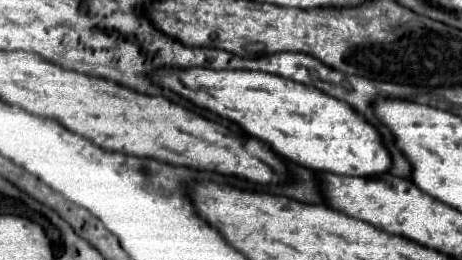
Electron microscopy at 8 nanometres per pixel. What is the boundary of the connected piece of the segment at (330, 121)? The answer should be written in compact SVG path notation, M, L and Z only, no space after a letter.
M202 67L162 69L154 75L154 83L238 123L246 133L268 143L278 155L306 169L374 177L388 173L392 167L392 157L376 127L346 101L334 99L312 85L298 85L296 81L262 71L212 71Z

